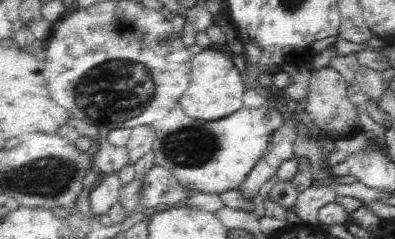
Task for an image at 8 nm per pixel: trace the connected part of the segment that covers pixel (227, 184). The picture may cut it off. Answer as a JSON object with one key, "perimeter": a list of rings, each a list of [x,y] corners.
{"perimeter":[[[178,104],[173,112],[169,111],[163,119],[152,123],[155,128],[154,164],[170,170],[178,185],[188,189],[190,194],[210,192],[219,195],[236,190],[262,158],[274,132],[283,122],[282,113],[268,105],[242,107],[226,118],[201,121],[188,117]]]}

